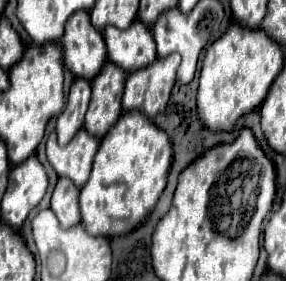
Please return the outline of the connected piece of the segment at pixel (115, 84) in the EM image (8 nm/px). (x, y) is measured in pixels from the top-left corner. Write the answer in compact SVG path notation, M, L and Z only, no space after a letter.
M108 61L100 75L92 79L92 101L86 113L84 129L102 139L122 115L122 89L124 89L126 73Z

